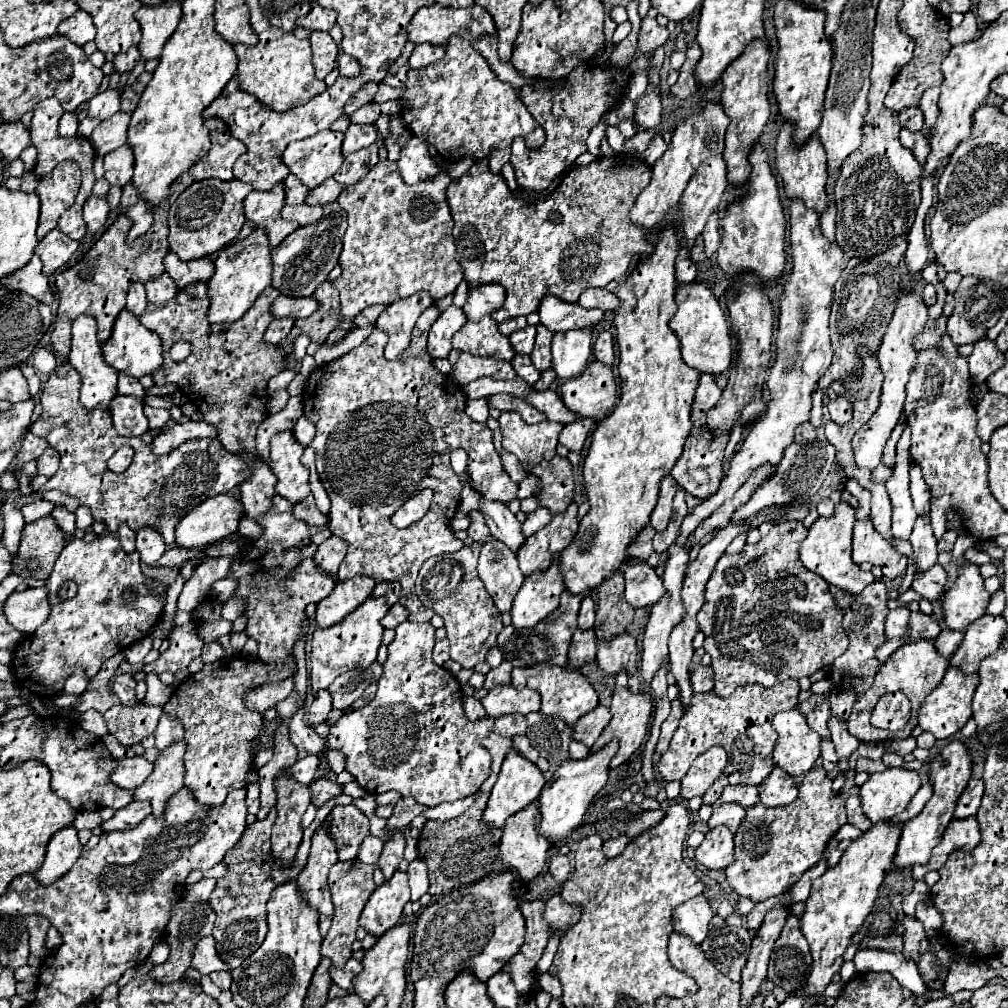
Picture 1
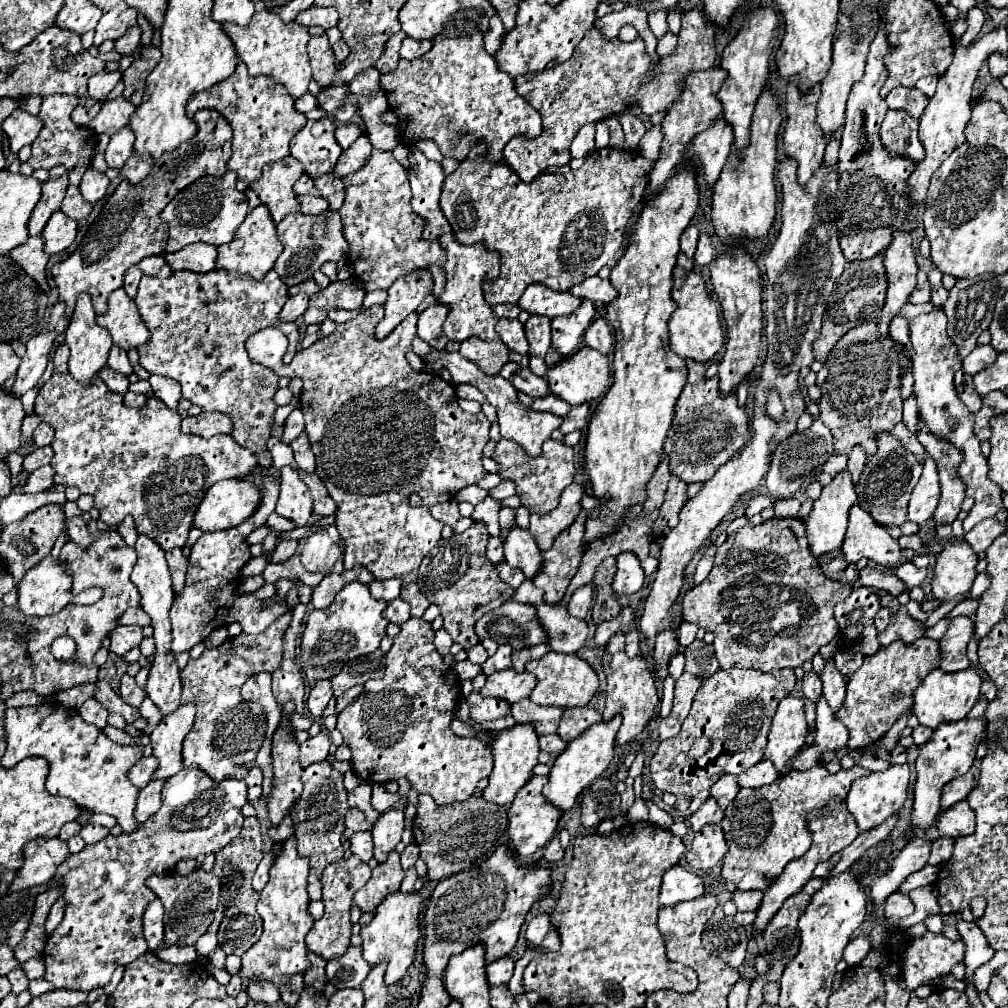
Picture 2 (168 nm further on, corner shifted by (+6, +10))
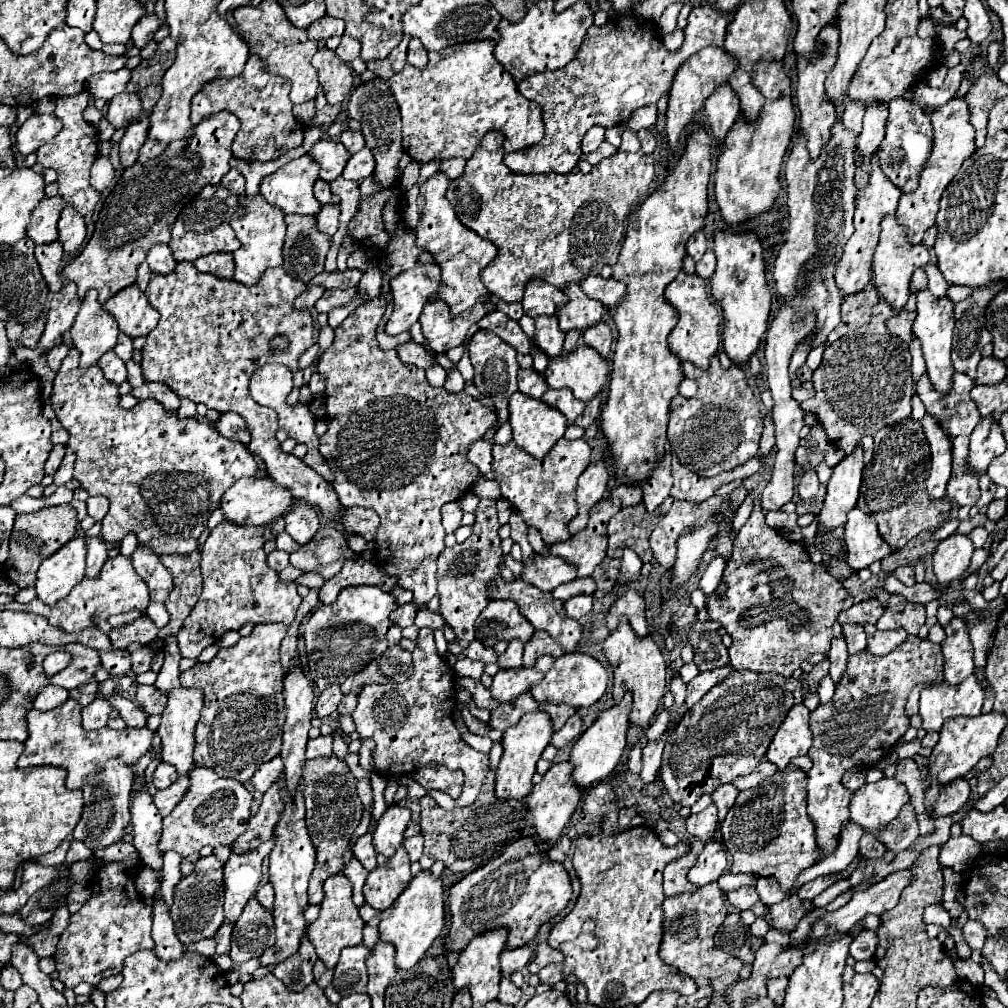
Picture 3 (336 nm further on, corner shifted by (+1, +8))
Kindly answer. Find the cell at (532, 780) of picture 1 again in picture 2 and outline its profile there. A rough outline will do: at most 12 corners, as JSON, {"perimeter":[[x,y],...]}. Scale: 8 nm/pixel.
{"perimeter":[[530,723],[498,733],[482,797],[510,805],[538,763]]}

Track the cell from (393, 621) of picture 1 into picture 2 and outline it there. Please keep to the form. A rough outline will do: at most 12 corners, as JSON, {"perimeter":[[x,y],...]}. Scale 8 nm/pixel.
{"perimeter":[[402,599],[388,603],[384,617],[402,625],[410,619],[410,603]]}

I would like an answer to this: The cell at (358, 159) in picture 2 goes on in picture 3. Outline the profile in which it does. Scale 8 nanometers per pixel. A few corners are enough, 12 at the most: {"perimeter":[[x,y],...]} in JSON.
{"perimeter":[[369,147],[351,155],[343,177],[359,181],[371,175],[375,159]]}

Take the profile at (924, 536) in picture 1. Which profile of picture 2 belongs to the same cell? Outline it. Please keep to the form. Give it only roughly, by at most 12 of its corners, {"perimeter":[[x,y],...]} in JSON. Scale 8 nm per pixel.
{"perimeter":[[932,457],[912,491],[908,517],[924,525],[938,503],[940,483]]}

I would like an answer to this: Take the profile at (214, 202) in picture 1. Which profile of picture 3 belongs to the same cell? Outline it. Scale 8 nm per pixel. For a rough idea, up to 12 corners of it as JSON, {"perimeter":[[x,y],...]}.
{"perimeter":[[237,169],[205,185],[171,225],[177,261],[233,253],[243,199]]}

